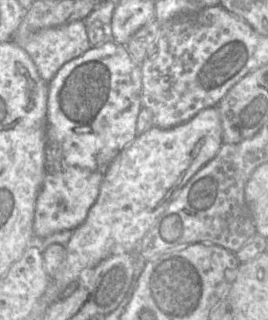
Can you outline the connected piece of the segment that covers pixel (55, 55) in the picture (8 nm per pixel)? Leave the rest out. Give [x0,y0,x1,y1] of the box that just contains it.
[24,20,90,83]

